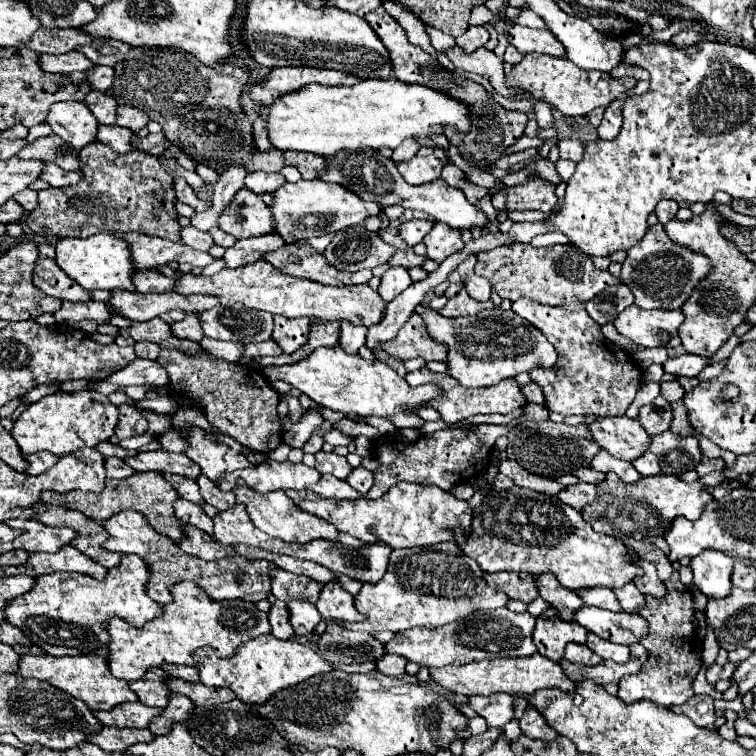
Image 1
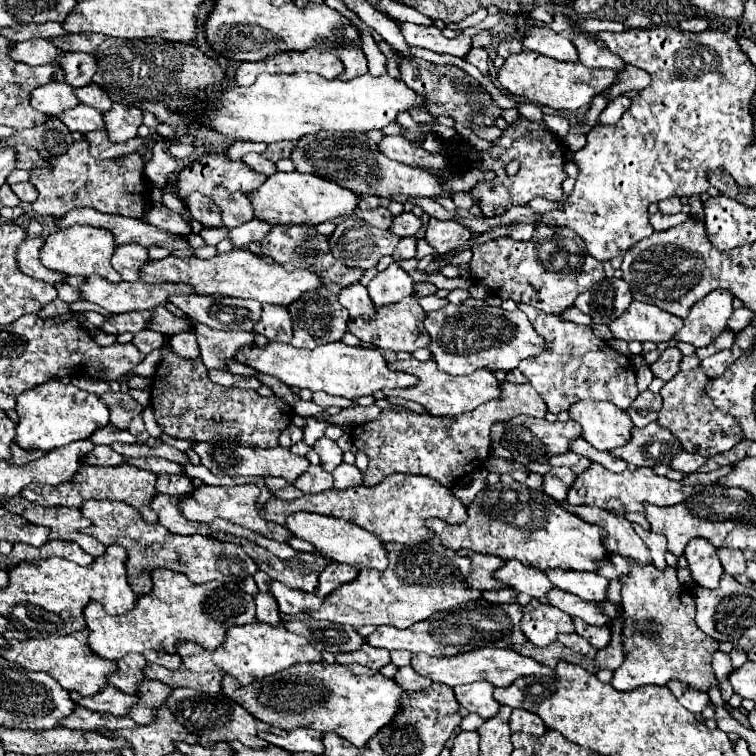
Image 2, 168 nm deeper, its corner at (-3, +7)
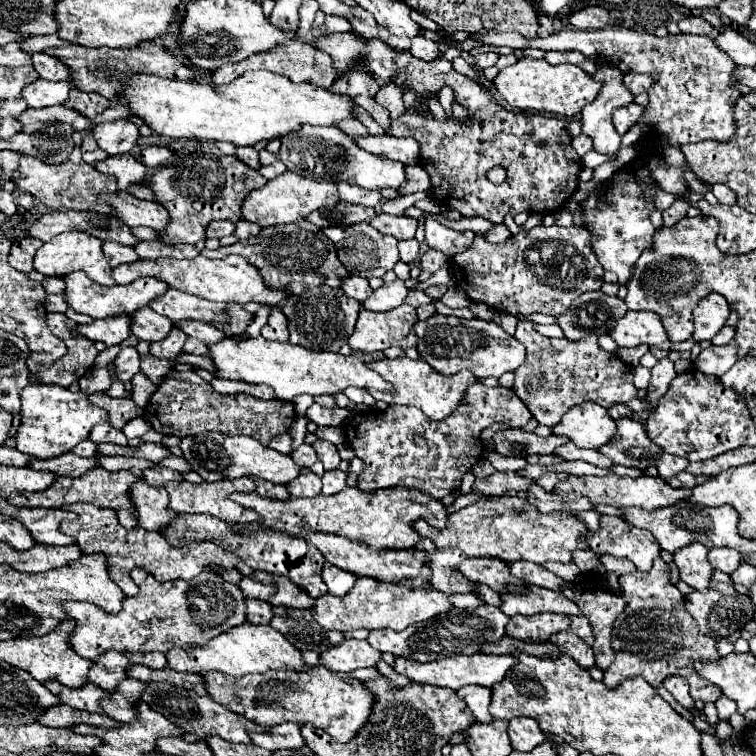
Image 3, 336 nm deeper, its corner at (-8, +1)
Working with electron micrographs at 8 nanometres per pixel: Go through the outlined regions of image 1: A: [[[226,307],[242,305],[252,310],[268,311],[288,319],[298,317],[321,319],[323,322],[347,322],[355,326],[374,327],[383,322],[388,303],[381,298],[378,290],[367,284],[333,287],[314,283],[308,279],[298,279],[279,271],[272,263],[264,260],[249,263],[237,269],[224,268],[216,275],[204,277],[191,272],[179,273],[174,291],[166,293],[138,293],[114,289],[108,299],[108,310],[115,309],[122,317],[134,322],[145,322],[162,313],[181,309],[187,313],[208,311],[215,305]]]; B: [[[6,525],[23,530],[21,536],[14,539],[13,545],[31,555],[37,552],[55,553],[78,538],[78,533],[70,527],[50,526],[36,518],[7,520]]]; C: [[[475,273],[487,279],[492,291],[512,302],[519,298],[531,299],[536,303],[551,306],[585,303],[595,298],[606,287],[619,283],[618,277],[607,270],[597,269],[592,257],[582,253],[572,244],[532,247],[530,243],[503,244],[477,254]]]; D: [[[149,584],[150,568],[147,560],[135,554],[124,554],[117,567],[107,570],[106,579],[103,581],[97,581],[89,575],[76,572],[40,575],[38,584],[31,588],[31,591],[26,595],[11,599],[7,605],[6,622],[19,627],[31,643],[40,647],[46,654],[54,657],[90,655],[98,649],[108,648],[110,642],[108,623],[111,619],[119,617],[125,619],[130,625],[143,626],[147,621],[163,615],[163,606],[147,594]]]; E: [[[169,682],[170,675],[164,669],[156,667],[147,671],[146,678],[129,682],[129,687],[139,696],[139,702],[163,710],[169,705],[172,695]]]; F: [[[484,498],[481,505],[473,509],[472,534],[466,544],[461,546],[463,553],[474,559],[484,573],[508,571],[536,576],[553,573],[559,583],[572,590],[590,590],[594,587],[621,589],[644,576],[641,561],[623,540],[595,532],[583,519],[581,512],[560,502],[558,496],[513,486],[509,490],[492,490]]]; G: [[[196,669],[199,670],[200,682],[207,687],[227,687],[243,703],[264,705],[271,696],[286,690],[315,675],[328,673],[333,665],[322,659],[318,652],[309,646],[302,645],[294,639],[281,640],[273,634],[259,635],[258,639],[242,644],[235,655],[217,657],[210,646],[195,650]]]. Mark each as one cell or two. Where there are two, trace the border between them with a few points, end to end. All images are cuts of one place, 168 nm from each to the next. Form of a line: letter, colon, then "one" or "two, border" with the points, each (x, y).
A: two, border (174, 291), (185, 295), (193, 293), (210, 294), (215, 296), (220, 303)
B: one
C: one
D: one
E: one
F: one
G: one

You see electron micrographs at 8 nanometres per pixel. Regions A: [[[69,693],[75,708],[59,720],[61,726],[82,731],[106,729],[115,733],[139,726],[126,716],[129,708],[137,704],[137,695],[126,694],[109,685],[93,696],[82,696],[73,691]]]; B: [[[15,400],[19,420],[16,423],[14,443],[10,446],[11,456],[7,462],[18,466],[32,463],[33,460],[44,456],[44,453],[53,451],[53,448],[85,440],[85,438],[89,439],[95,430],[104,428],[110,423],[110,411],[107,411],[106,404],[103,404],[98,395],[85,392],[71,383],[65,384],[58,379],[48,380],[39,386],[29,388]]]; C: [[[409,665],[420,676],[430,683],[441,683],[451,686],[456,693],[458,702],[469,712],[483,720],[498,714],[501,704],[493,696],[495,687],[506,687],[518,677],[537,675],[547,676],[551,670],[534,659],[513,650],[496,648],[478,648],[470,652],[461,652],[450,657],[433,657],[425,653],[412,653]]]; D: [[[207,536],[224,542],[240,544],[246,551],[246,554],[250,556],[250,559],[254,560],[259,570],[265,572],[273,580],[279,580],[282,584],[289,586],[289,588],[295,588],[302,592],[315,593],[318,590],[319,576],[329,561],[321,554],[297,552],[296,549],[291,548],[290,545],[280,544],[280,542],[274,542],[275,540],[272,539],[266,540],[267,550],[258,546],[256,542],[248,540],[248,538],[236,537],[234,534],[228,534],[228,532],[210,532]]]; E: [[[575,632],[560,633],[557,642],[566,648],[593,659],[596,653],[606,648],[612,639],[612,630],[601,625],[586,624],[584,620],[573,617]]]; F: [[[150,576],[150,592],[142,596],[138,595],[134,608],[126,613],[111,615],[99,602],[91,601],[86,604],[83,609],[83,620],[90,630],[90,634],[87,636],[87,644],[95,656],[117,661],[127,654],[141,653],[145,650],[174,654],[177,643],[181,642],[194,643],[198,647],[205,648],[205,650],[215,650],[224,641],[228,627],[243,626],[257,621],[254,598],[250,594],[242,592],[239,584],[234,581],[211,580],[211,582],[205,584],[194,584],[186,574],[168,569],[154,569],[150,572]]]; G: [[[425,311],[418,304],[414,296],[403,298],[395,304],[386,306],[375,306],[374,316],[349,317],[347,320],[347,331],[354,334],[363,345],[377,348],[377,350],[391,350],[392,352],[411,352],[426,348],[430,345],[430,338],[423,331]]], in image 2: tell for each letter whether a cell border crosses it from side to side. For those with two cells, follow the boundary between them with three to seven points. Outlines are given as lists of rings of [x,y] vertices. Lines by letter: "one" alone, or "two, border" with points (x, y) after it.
A: two, border (75, 705), (78, 704), (111, 715), (125, 716)
B: two, border (14, 443), (24, 449), (38, 449), (45, 452)
C: two, border (495, 686), (485, 680), (481, 680), (461, 683), (453, 688)
D: two, border (268, 550), (281, 559), (288, 558), (297, 553)
E: two, border (575, 630), (586, 639), (598, 651)
F: one
G: one

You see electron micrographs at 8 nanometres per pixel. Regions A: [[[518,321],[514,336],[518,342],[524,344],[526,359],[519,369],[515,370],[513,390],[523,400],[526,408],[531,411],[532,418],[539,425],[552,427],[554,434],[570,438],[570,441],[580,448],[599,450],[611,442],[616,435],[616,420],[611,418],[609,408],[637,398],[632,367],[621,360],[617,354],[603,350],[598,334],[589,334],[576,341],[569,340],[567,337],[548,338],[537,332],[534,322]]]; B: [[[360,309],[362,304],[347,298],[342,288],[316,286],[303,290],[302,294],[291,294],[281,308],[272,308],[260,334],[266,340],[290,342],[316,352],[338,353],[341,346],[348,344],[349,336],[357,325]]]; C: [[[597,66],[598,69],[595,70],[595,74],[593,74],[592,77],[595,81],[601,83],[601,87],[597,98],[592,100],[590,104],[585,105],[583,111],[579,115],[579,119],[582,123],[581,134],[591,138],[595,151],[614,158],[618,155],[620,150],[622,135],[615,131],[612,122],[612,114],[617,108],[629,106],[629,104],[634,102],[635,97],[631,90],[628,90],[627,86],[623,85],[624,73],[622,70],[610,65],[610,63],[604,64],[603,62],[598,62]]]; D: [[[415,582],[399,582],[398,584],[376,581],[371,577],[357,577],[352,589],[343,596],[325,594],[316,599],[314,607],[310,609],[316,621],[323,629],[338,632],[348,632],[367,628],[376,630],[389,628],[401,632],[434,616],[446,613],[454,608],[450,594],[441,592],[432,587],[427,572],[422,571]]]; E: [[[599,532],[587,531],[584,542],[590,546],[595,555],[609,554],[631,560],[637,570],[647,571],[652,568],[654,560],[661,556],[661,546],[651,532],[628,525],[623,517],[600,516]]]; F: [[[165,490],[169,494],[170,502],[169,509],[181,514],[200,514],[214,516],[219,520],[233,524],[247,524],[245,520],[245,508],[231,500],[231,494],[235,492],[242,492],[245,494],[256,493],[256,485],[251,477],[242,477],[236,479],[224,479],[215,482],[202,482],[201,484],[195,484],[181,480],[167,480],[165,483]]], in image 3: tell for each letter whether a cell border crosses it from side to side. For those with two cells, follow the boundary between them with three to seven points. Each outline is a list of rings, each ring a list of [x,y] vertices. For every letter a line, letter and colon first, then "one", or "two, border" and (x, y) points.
A: two, border (608, 409), (595, 401), (585, 400), (574, 405), (551, 426)
B: two, border (281, 308), (281, 312), (287, 321), (289, 341)
C: one
D: one
E: one
F: one

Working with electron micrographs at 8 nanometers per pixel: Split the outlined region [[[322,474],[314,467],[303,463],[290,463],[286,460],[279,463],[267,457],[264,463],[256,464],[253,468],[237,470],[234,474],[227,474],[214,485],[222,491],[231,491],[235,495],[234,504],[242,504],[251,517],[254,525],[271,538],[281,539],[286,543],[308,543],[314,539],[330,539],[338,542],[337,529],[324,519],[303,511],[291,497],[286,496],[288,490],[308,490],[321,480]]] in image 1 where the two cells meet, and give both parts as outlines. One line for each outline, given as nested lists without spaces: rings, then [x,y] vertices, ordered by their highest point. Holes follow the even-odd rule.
[[[267,457],[264,463],[256,464],[253,468],[237,470],[234,474],[227,474],[220,482],[214,485],[222,491],[230,491],[236,484],[236,480],[242,479],[251,490],[262,495],[271,494],[282,490],[308,490],[321,480],[322,474],[314,467],[309,467],[303,463],[290,463],[286,460],[279,463]]]
[[[242,479],[236,480],[236,484],[230,489],[235,495],[234,504],[242,504],[251,517],[254,525],[261,531],[270,535],[271,538],[281,539],[286,543],[308,543],[314,539],[330,539],[330,541],[338,542],[337,529],[333,524],[326,523],[324,519],[303,511],[296,505],[291,497],[286,496],[282,490],[271,492],[268,495],[262,495],[255,490],[251,490]]]

